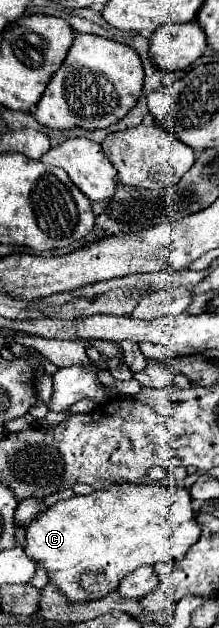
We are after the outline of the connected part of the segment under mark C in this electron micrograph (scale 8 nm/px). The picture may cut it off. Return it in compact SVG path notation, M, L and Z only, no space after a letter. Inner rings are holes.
M107 485L101 491L95 491L85 497L71 497L49 507L45 513L39 513L25 527L25 553L31 557L37 567L43 567L63 593L67 601L93 601L101 599L107 593L115 591L121 579L133 573L139 565L155 563L173 563L181 561L189 547L199 539L201 527L195 521L193 499L187 489L167 489L161 485Z

